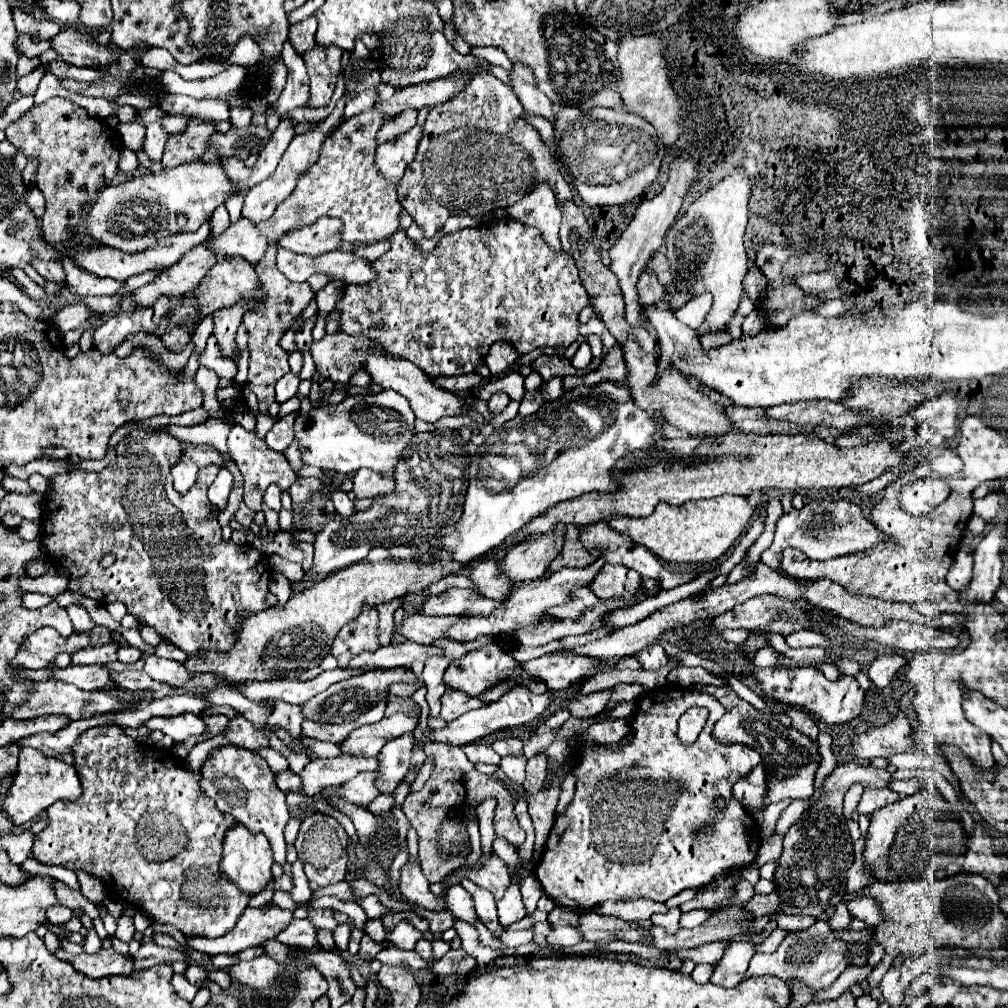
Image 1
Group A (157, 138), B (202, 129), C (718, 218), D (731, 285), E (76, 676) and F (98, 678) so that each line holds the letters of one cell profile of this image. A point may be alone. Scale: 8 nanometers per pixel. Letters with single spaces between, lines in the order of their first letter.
A
B
C D
E F

